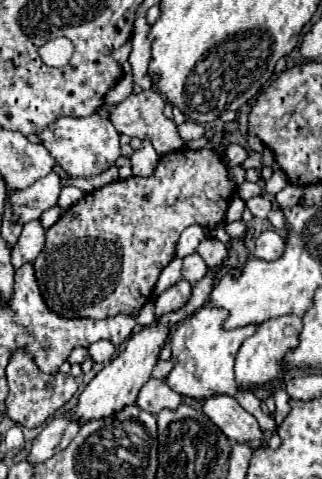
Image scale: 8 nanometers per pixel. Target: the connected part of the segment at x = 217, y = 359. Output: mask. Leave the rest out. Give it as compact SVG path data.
M204 305L192 317L186 317L176 329L170 333L170 351L172 351L172 371L166 375L166 383L176 393L202 401L210 395L236 395L236 379L234 379L234 359L246 337L256 331L256 325L246 325L240 329L224 331L222 323L228 317L224 309Z

